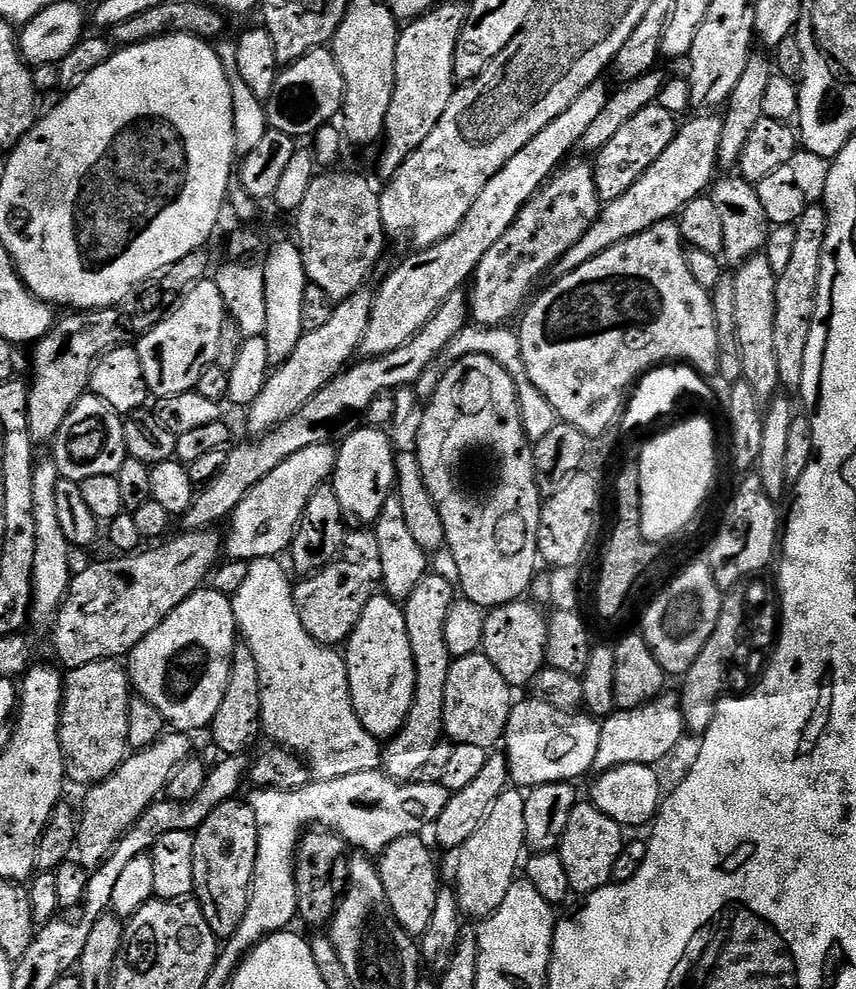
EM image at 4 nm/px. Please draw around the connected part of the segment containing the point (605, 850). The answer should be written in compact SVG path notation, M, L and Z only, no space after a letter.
M590 802L576 803L570 814L570 822L566 822L566 834L562 834L558 851L562 858L562 866L566 869L566 878L570 878L570 886L577 897L589 896L594 890L613 883L614 862L618 862L618 854L622 854L625 843L625 829L621 828L618 822L614 822L614 818L606 818L606 814L602 814L602 810L598 810Z

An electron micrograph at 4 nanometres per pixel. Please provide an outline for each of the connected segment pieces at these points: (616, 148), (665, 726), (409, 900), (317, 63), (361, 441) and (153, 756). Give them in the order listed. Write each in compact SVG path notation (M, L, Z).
M659 102L646 106L646 110L638 110L606 146L602 146L600 152L595 153L594 167L596 170L596 185L601 201L607 202L626 194L646 170L662 155L662 150L670 146L670 142L676 136L678 127L677 117L670 110L666 110Z
M665 691L637 708L621 708L611 716L603 717L598 738L598 754L594 754L592 772L609 772L618 766L631 764L659 765L659 760L666 759L679 746L683 736L686 736L686 729L682 706L675 691Z
M420 834L398 838L398 842L390 842L390 846L386 846L386 850L379 853L378 856L382 886L386 886L386 898L390 902L392 917L396 919L398 926L402 926L402 930L413 938L423 936L425 930L430 926L430 918L434 915L434 904L438 902L438 894L442 887L440 876L436 873L436 860L432 857L433 849L430 844L430 849L428 849L428 844L423 840L424 838Z
M312 47L304 57L277 71L274 90L270 90L266 101L268 127L294 138L312 138L319 128L333 123L341 115L343 106L342 70L338 70L331 47Z
M363 426L357 432L352 432L344 440L344 445L339 445L336 454L336 469L332 472L330 486L338 498L338 506L342 506L345 521L352 526L372 526L382 514L382 506L386 506L388 497L393 495L396 487L396 457L392 452L392 440L383 428Z
M169 731L154 746L133 751L128 759L122 762L122 766L114 775L106 778L100 784L91 785L87 789L88 797L84 800L84 816L82 812L78 820L78 831L74 845L75 851L77 853L80 851L78 862L83 868L95 870L116 849L116 843L134 827L138 822L138 818L142 818L144 811L165 795L168 783L171 782L173 774L193 755L192 740L193 737L187 732Z

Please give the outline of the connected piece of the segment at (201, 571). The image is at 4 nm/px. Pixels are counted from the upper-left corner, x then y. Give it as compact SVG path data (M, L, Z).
M184 530L181 533L181 536L173 535L165 539L159 546L149 547L152 548L149 552L140 550L135 554L117 555L115 557L117 560L100 560L97 564L82 569L81 572L79 569L73 575L68 596L60 608L60 613L56 615L56 623L50 628L52 648L65 669L90 666L90 662L99 660L127 657L128 653L134 650L134 646L138 646L138 642L142 642L142 638L150 634L150 630L157 628L175 608L182 606L186 598L190 598L205 587L206 581L222 560L221 533L220 536L216 530L202 532Z

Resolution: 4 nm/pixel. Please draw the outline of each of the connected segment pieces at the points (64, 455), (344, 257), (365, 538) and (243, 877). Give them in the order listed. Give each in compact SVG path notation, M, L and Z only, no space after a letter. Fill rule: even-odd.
M91 394L82 397L66 416L66 422L60 427L54 441L54 459L61 477L79 482L95 478L97 474L115 476L118 470L122 470L122 462L129 458L124 422L125 417L106 406L102 398Z
M321 171L310 182L306 199L294 213L296 235L305 262L308 283L318 286L333 302L350 298L365 287L380 255L386 233L382 222L380 192L356 172Z
M372 530L349 531L344 550L333 564L327 564L314 573L305 575L304 581L293 587L294 606L298 606L298 618L306 626L306 634L320 644L340 646L352 635L358 618L382 588L382 546Z
M243 799L227 800L194 833L194 896L217 941L227 942L242 926L258 858L258 821Z

